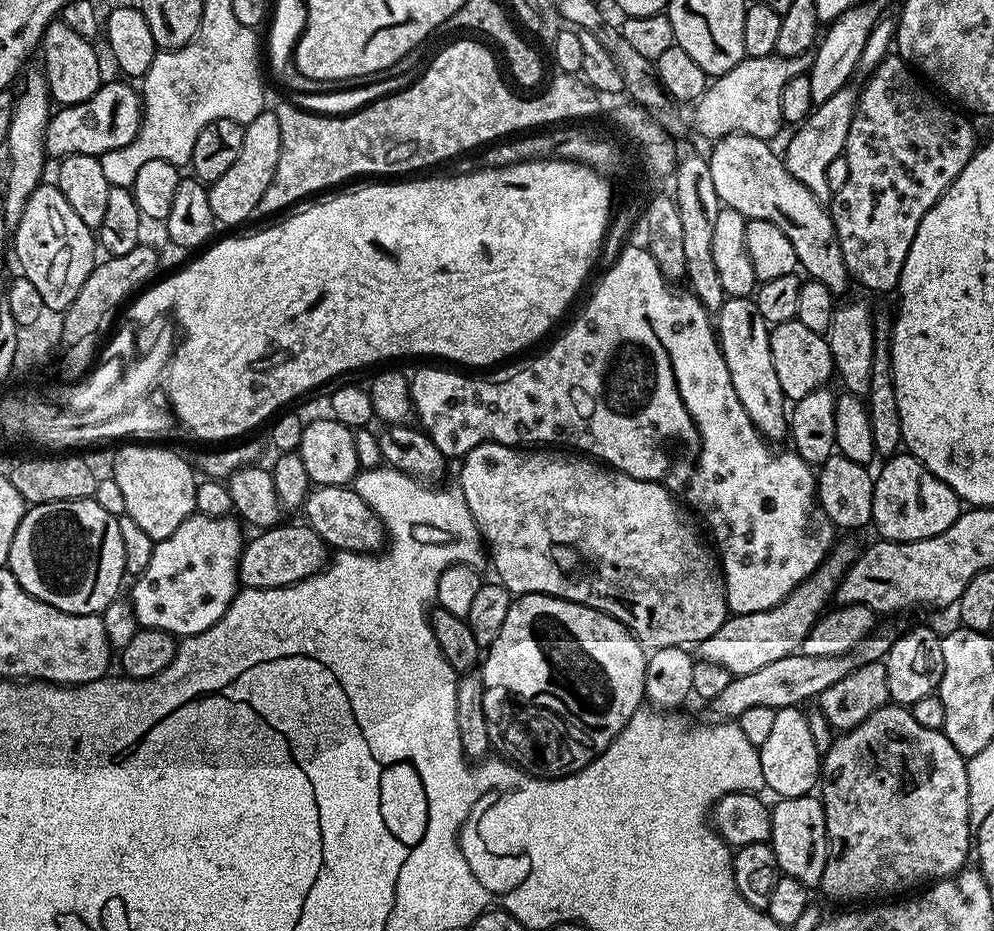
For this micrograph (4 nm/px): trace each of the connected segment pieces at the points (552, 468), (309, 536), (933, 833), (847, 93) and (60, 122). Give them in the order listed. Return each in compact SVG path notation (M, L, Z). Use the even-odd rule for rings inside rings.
M491 442L474 446L474 450L465 454L459 464L460 493L466 498L466 506L480 528L480 535L490 553L490 564L496 567L496 572L500 575L497 576L499 583L505 584L509 592L540 592L543 596L557 596L605 612L607 616L613 616L615 620L625 624L628 631L648 650L666 646L695 646L710 638L710 634L714 634L714 630L718 630L718 626L722 626L722 622L728 619L730 613L728 600L724 597L724 577L717 557L709 545L709 549L704 545L704 540L696 529L697 521L689 515L685 505L661 484L639 480L630 474L607 467L587 455L573 454L568 450L529 450L524 446Z
M281 522L275 528L255 533L256 537L245 543L240 555L240 584L244 588L281 588L297 584L325 567L330 549L324 539L309 528L307 523ZM325 559L325 560L324 560Z
M889 702L889 703L887 703L887 704L885 704L885 705L884 705L884 707L883 707L883 708L879 708L879 709L878 709L878 710L874 710L874 714L870 714L870 718L866 718L866 722L862 722L862 723L861 723L861 724L859 724L859 725L858 725L858 726L854 726L854 727L853 727L853 728L851 728L851 730L850 730L850 731L848 731L848 732L845 732L845 733L843 733L843 734L840 734L840 735L837 735L837 736L836 736L836 737L835 737L835 739L833 739L833 742L832 742L832 745L831 745L831 746L830 746L830 750L829 750L829 751L828 751L828 752L825 752L825 753L823 753L823 756L822 756L822 788L823 788L823 784L824 784L824 792L823 792L823 791L822 791L822 799L823 799L823 802L824 802L824 813L825 813L825 814L826 814L826 830L827 830L827 831L828 831L828 857L827 857L827 858L826 858L826 870L825 870L825 871L824 871L824 873L823 873L823 874L822 874L822 878L821 878L821 879L820 879L820 882L819 882L819 887L820 887L820 888L821 888L821 889L823 889L823 888L824 888L824 892L825 892L825 894L826 894L826 895L828 895L828 896L829 896L829 898L830 898L830 899L832 899L832 900L856 900L856 901L852 901L852 902L864 902L864 901L867 901L867 900L864 900L864 899L866 899L866 898L867 898L867 896L876 896L876 897L872 897L872 898L888 898L888 897L891 897L891 896L888 896L888 895L890 895L890 894L891 894L891 892L904 892L904 891L905 891L905 892L904 892L904 893L907 893L907 892L908 892L908 891L909 891L909 890L912 890L912 889L908 889L908 890L907 890L907 888L912 888L912 887L914 887L914 886L915 886L915 884L920 884L920 883L921 883L921 884L920 884L920 885L923 885L923 884L924 884L924 883L925 883L925 882L935 882L935 881L937 881L937 880L942 880L942 879L944 879L944 877L945 877L945 876L953 876L953 874L954 874L954 873L955 873L955 872L958 872L958 871L960 871L960 869L961 869L961 868L963 868L963 867L965 867L965 865L967 865L967 864L968 864L968 863L969 863L969 860L970 860L970 853L971 853L971 852L972 852L972 851L973 851L973 848L974 848L974 830L973 830L973 828L972 828L972 827L971 827L971 826L970 826L970 822L969 822L969 821L968 821L968 765L967 765L967 763L966 763L966 760L965 760L965 757L962 757L962 756L960 756L960 755L959 755L959 754L958 754L958 750L954 750L954 746L950 746L950 742L949 742L949 741L948 741L948 739L946 739L946 738L945 738L945 736L944 736L944 734L943 734L943 731L941 731L941 730L926 730L926 726L922 726L922 725L920 725L920 724L919 724L919 723L918 723L918 722L914 722L914 718L913 718L913 717L912 717L912 713L911 713L911 711L909 711L909 709L908 709L908 708L907 708L907 707L904 707L904 706L901 706L901 705L898 705L898 704L894 704L894 703L891 703L891 702Z
M845 86L834 94L834 98L826 98L826 102L815 105L811 114L805 118L803 124L795 129L796 132L788 140L788 149L783 149L784 165L794 174L794 178L802 181L818 198L818 202L827 205L834 193L826 182L826 170L834 158L844 155L846 134L850 134L850 122L854 118L856 109L857 89Z
M123 79L104 82L100 89L94 95L84 102L78 102L76 105L66 105L59 110L53 111L52 119L46 126L46 142L44 151L49 157L63 158L73 156L74 154L86 154L99 158L110 150L118 150L130 146L140 129L140 119L144 117L142 107L142 96L139 91L136 92Z

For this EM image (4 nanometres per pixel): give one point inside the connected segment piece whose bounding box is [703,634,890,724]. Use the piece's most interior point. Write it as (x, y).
(786, 683)

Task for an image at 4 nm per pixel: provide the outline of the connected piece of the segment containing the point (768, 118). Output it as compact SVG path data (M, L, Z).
M809 55L745 57L734 70L715 77L707 91L695 101L694 126L697 132L709 140L745 133L759 140L771 141L784 126L781 118L781 92L786 82L805 75L810 67Z

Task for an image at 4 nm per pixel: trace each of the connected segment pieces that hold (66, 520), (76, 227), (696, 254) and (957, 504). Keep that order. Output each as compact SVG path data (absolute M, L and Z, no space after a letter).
M95 498L70 502L46 502L31 505L14 534L7 567L31 596L66 614L94 616L121 595L120 583L126 580L122 535L117 517L106 514Z
M42 182L30 194L26 208L22 210L22 218L14 225L14 256L15 252L16 260L20 263L19 271L30 282L34 282L38 294L42 294L45 309L49 313L63 314L72 305L74 298L78 298L78 290L82 290L86 278L90 278L92 269L98 263L98 240L93 229L88 228L86 222L78 218L78 214L74 214L62 190L55 183Z
M703 155L682 156L676 160L674 199L682 220L683 253L686 254L686 283L688 282L687 287L692 295L700 299L704 309L710 314L715 314L719 312L726 299L722 282L718 278L718 270L714 267L712 250L714 218L718 218L722 205L714 190L714 178L710 178L710 166L707 159Z
M911 454L889 456L883 461L880 473L875 473L874 510L872 524L876 528L876 536L885 540L925 540L934 538L934 534L942 534L942 530L950 530L962 511L960 497L942 482L924 463Z

